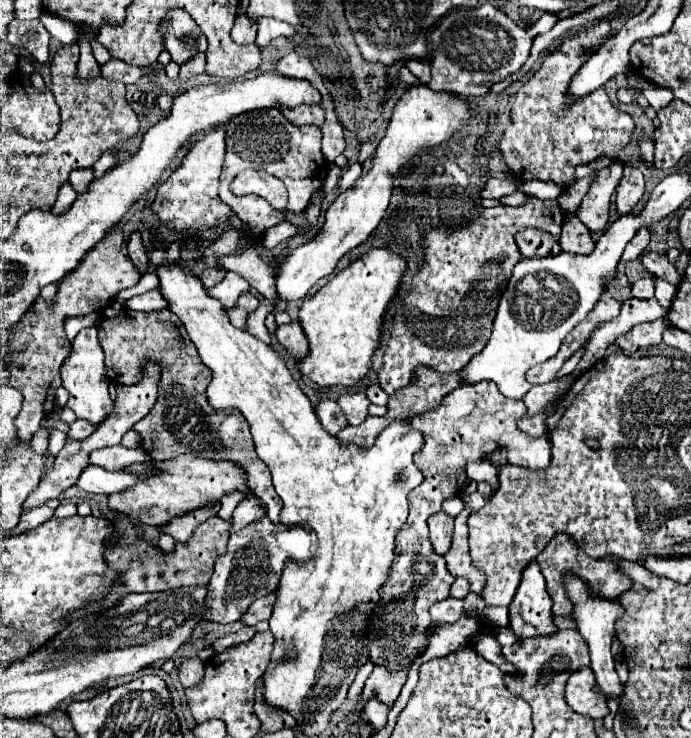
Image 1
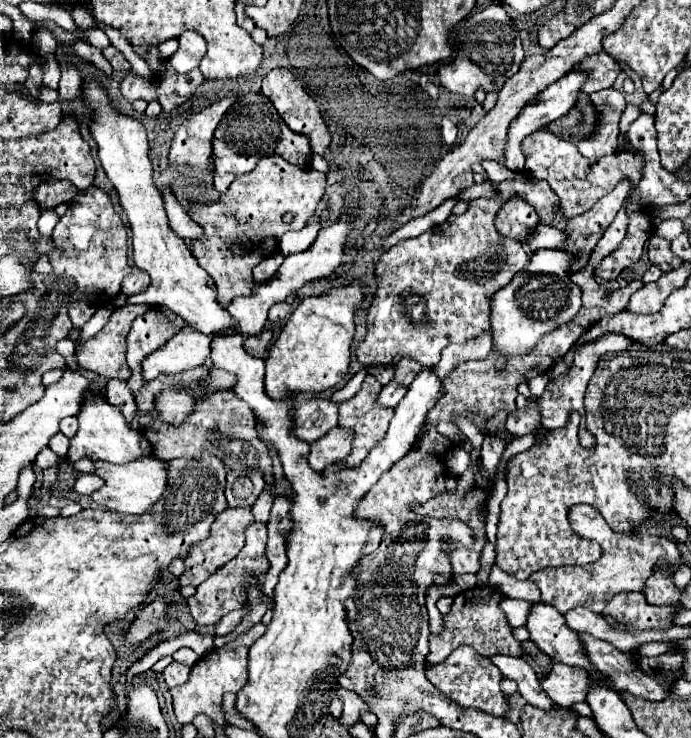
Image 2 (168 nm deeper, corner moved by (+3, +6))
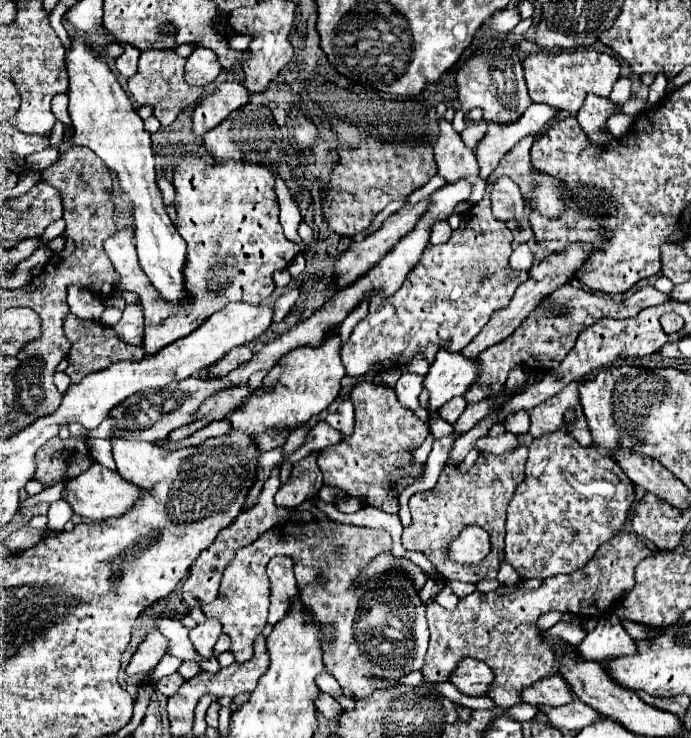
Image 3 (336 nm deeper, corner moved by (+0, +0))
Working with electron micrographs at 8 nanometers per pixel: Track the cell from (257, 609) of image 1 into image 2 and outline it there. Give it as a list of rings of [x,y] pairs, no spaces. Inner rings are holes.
[[[248,606],[240,608],[240,610],[234,610],[228,616],[224,616],[224,620],[220,620],[220,624],[216,624],[216,636],[224,636],[224,634],[232,632],[238,626],[238,622],[242,620],[244,612],[248,612]]]

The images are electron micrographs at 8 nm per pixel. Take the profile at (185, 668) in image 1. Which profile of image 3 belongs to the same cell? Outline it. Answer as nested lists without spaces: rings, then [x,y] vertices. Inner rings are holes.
[[[175,672],[175,674],[171,674],[171,676],[161,678],[161,680],[157,682],[157,690],[159,690],[161,694],[165,694],[165,696],[173,696],[173,694],[181,688],[183,682],[185,682],[183,676],[181,676],[179,672]]]

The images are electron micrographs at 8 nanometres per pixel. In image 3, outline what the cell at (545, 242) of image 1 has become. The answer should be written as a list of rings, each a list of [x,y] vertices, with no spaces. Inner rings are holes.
[[[499,178],[495,182],[491,202],[493,202],[493,216],[501,222],[509,220],[519,222],[525,214],[525,200],[521,196],[521,190],[509,178]]]

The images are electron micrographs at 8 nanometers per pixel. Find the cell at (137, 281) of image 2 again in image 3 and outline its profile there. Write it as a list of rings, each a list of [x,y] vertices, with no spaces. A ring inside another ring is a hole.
[[[139,302],[127,304],[123,310],[123,318],[113,328],[121,338],[125,338],[125,342],[141,344],[141,340],[143,340],[143,308],[139,306]]]

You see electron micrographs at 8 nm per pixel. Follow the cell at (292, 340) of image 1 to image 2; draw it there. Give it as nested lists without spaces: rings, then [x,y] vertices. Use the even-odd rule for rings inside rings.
[[[264,330],[264,332],[258,334],[258,336],[244,338],[244,350],[246,350],[248,354],[252,354],[252,356],[264,358],[264,350],[266,350],[268,344],[272,342],[272,336],[274,336],[272,330]]]

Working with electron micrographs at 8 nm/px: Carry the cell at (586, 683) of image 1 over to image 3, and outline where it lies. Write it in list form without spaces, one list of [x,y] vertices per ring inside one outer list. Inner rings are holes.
[[[551,674],[547,678],[541,678],[533,686],[525,688],[521,696],[523,696],[523,702],[533,704],[533,706],[537,704],[539,706],[565,706],[567,702],[575,698],[569,684],[565,682],[561,674]]]

